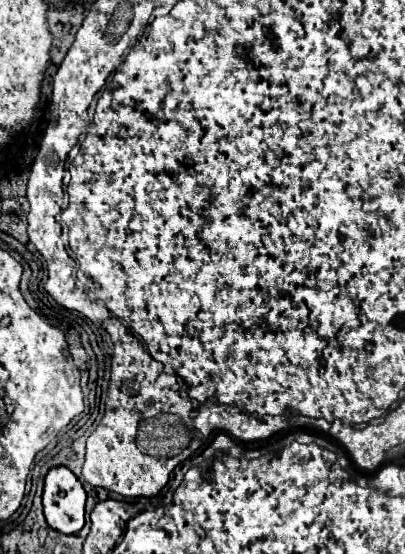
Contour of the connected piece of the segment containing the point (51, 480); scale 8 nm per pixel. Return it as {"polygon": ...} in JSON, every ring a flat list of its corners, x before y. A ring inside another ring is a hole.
{"polygon":[[55,466,49,470,45,476,43,508,53,530,61,534,79,532,85,524,85,500,85,488,69,468]]}

